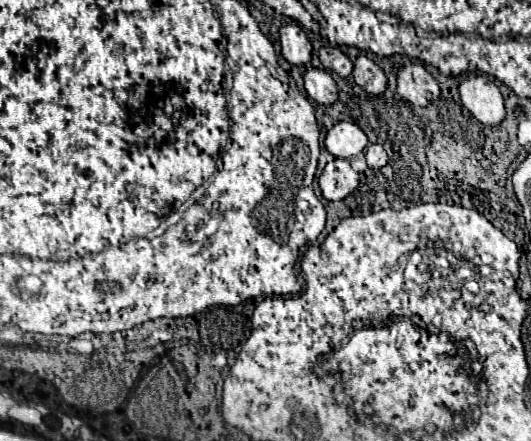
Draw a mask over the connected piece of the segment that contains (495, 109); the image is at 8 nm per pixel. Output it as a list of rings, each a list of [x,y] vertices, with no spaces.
[[[470,76],[460,84],[462,104],[472,112],[472,116],[486,126],[500,126],[506,116],[504,98],[488,76]]]

